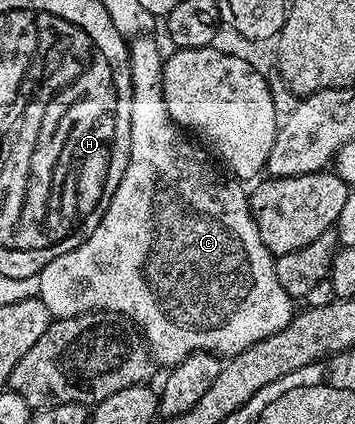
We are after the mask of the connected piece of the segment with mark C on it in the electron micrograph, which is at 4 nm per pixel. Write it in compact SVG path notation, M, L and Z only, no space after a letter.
M152 35L138 36L129 44L129 69L133 82L133 97L131 98L131 126L127 129L127 139L131 142L131 154L127 162L127 170L103 214L99 218L99 226L91 230L89 237L78 248L67 254L59 254L39 273L39 299L47 306L53 317L78 316L84 312L118 312L120 316L127 316L137 325L145 343L151 349L151 355L158 365L172 366L187 358L192 352L211 352L222 358L237 356L247 346L283 330L287 322L295 315L294 301L279 286L279 278L275 278L274 255L263 246L263 238L259 238L259 230L253 221L253 211L249 208L249 196L244 192L242 181L236 178L224 180L203 157L197 153L198 145L171 118L167 110L167 102L163 98L161 89L161 65L163 52L157 49Z

